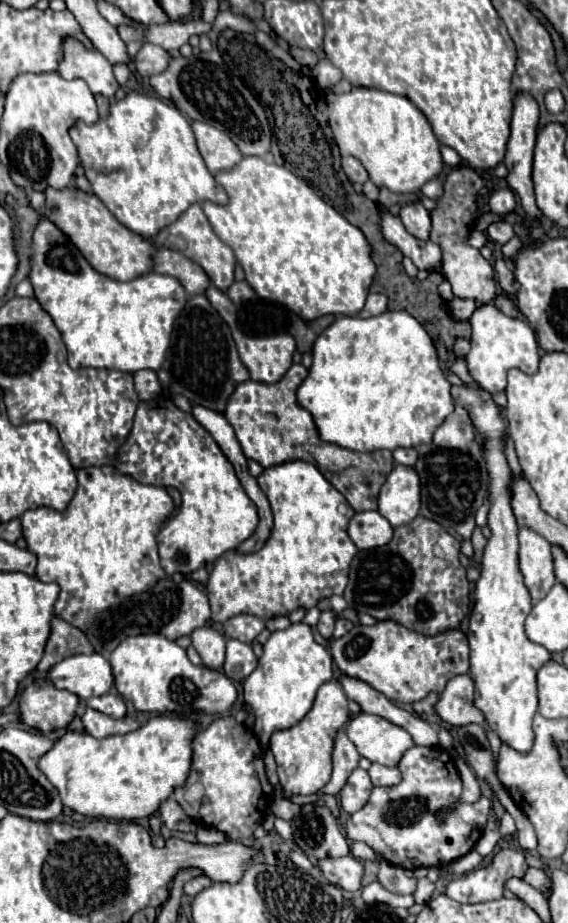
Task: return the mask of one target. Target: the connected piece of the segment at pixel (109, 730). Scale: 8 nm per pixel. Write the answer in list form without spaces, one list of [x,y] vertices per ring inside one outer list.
[[[86,709],[82,723],[84,723],[86,733],[90,733],[92,737],[98,737],[98,739],[108,737],[108,735],[124,735],[124,733],[136,731],[140,727],[140,723],[136,719],[130,719],[129,716],[112,719],[112,717],[102,715],[100,711],[94,711],[94,709]]]

